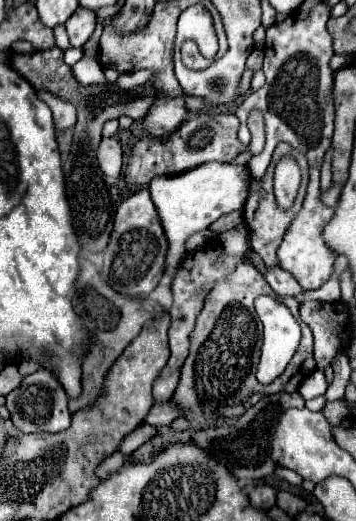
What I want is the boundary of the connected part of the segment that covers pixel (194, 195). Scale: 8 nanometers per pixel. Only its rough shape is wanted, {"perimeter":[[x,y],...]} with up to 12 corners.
{"perimeter":[[208,162],[148,184],[166,272],[186,240],[248,198],[246,166]]}

